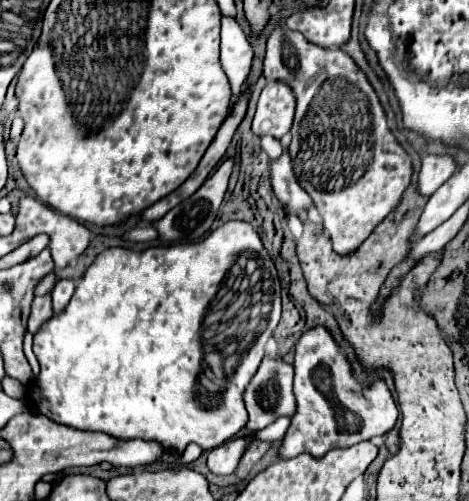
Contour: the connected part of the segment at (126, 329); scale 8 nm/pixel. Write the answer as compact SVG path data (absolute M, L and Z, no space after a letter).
M248 222L222 224L216 230L212 230L206 238L190 244L156 246L144 252L134 252L126 248L108 248L102 254L98 254L98 258L90 264L86 274L80 278L68 308L64 308L64 312L54 314L34 334L32 350L40 362L40 374L34 377L29 385L30 389L29 386L27 387L28 406L58 424L86 430L86 432L104 432L118 440L138 438L146 442L158 442L166 450L178 450L178 454L182 454L186 446L192 442L200 444L204 450L212 450L228 442L244 428L248 414L244 408L242 394L262 362L264 344L272 336L278 320L280 320L280 278L274 262L270 260L268 252L262 246L258 232Z

